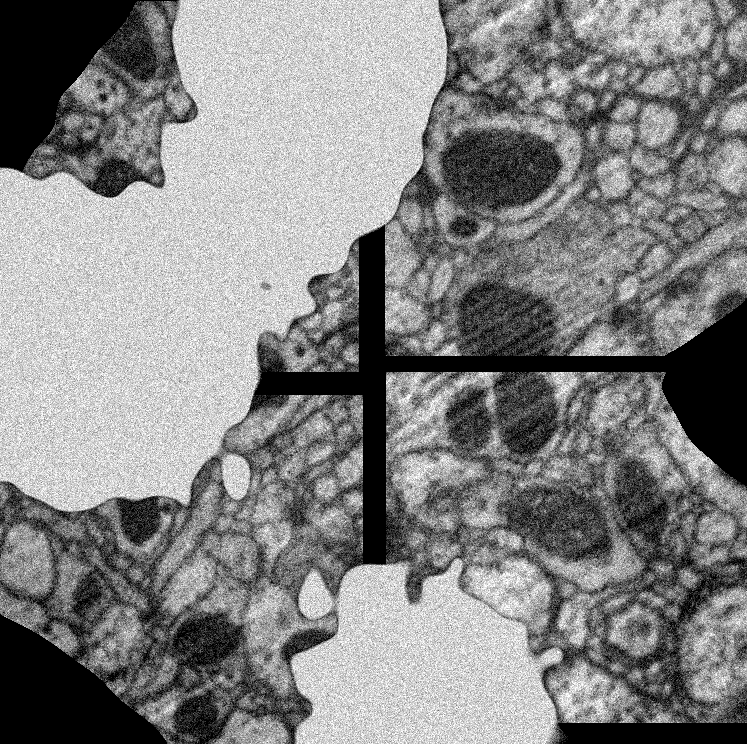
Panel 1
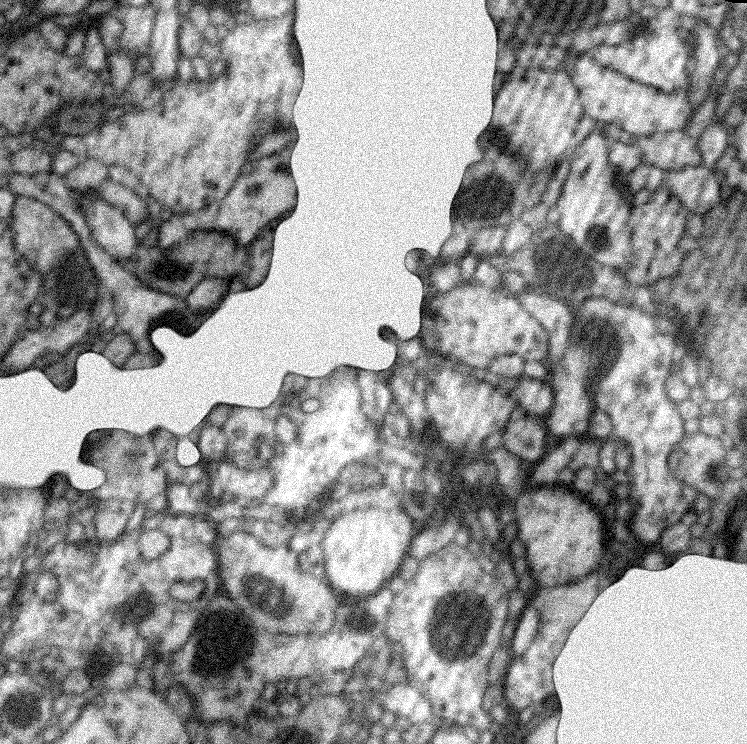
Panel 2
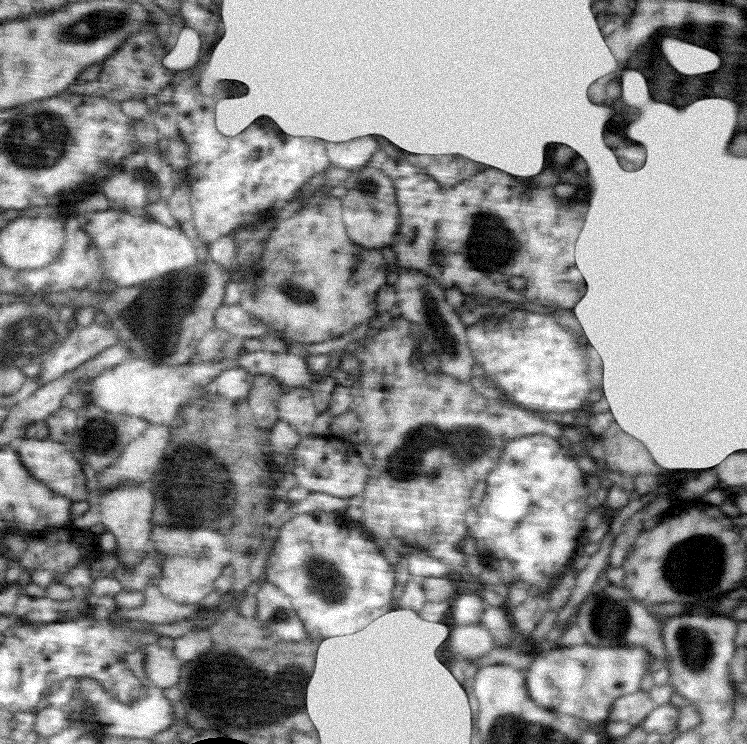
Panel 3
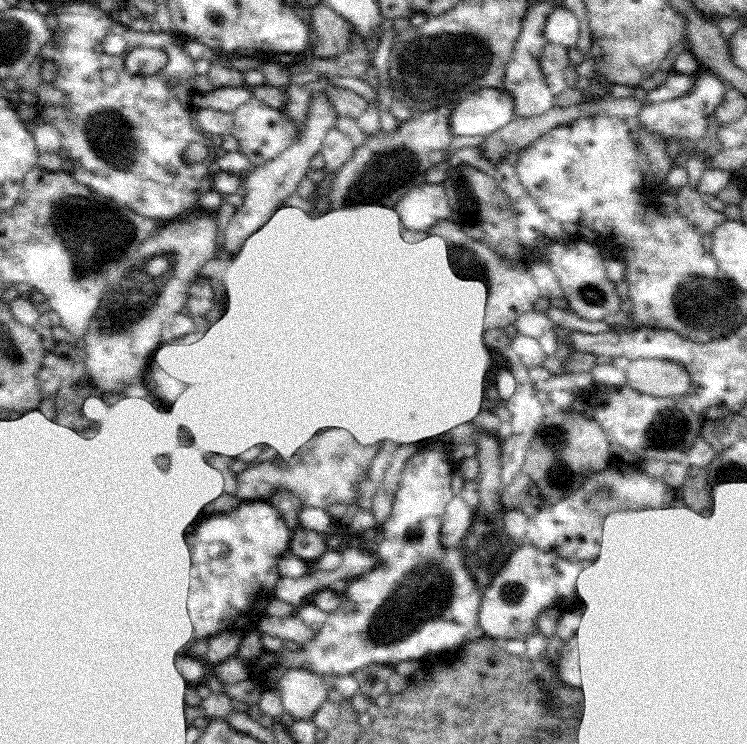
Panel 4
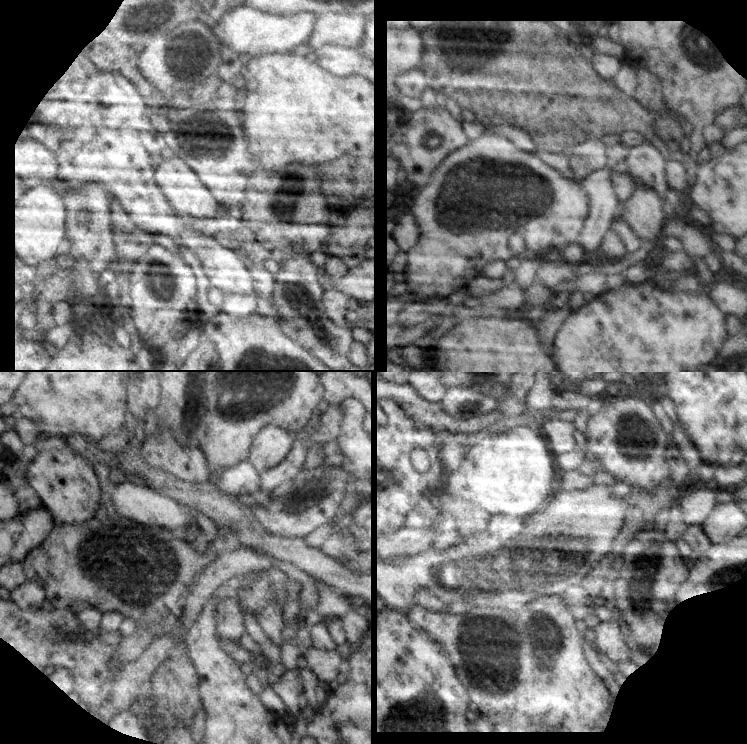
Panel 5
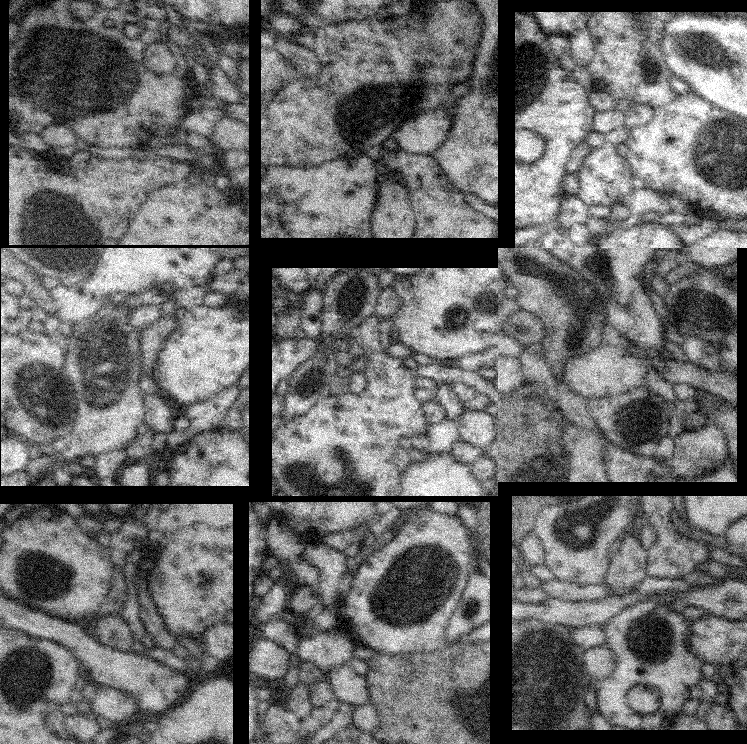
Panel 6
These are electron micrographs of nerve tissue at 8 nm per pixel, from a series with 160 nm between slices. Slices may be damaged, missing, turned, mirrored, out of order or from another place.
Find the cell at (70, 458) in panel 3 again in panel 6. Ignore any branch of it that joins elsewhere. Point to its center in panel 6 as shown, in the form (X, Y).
(696, 452)

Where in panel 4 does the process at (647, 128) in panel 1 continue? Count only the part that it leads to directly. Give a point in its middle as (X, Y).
(302, 694)

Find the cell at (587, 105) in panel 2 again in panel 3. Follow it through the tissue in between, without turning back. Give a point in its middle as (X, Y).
(26, 505)

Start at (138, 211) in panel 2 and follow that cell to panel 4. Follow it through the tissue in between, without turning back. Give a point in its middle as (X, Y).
(522, 76)

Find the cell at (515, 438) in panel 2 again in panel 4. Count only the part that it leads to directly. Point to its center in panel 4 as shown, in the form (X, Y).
(306, 545)

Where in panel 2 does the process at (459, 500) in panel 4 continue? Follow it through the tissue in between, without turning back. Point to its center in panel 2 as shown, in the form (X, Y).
(555, 316)

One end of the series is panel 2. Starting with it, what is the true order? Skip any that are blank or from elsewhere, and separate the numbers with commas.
2, 4, 5, 1, 6, 3

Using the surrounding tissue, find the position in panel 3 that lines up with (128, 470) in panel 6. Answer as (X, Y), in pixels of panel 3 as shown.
(619, 481)

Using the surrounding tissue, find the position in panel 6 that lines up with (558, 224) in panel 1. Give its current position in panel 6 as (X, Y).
(413, 670)

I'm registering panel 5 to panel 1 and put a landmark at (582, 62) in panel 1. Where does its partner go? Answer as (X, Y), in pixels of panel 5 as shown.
(576, 299)

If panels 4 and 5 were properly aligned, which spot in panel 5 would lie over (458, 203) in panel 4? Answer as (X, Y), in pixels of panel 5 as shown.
(195, 445)

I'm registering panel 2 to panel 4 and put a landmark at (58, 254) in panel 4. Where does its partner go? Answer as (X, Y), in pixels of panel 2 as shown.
(235, 679)

